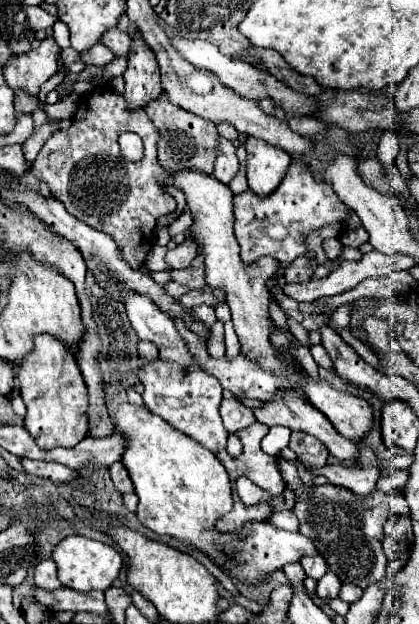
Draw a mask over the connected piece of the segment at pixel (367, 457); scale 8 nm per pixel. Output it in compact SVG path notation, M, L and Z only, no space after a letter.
M360 441L360 459L354 465L324 465L318 469L306 467L312 475L324 475L328 479L328 483L338 485L338 487L346 487L358 495L368 495L376 489L374 479L380 477L380 469L372 463L376 461L376 455L370 451L370 447L366 447L364 441Z

